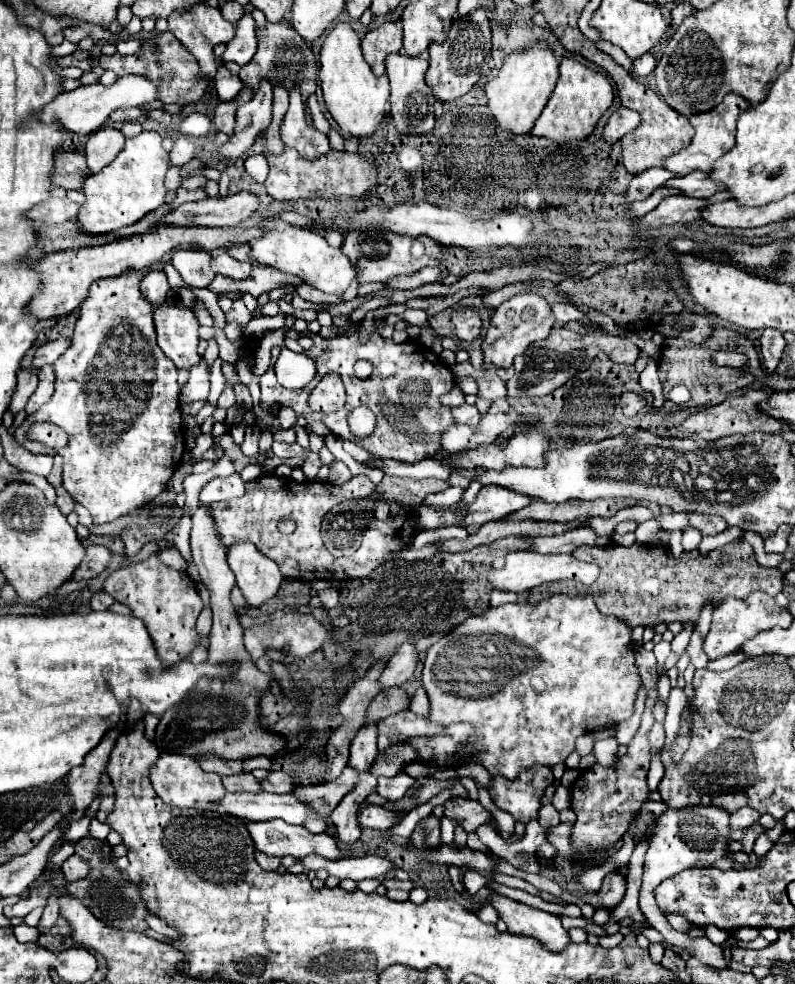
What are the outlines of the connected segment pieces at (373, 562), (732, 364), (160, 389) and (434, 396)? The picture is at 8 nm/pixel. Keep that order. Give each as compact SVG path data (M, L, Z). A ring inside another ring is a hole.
M275 475L265 477L267 483L265 487L261 485L261 479L249 481L247 483L247 493L241 499L225 501L225 503L213 503L211 511L217 517L215 521L219 523L217 529L221 531L221 541L225 547L233 545L233 541L249 541L257 545L257 549L273 559L281 573L289 579L301 579L301 581L313 581L313 579L327 579L327 581L347 581L355 577L367 577L373 569L377 569L389 553L401 551L411 535L415 533L415 515L409 511L405 517L389 517L385 521L373 519L371 525L367 527L363 541L359 549L349 555L349 557L333 557L327 553L323 539L321 539L321 521L327 511L337 507L343 499L357 499L357 497L367 497L373 493L375 485L369 481L369 477L359 475L353 477L345 485L331 485L331 483L297 483L293 479L279 479ZM281 519L293 519L295 531L291 535L283 535L279 531L279 521Z
M715 351L713 355L713 363L717 367L729 367L729 369L741 369L745 365L745 357L743 353L737 351Z
M127 271L125 275L113 277L113 279L101 279L95 281L93 287L89 289L89 297L85 301L85 307L79 309L79 319L75 323L75 333L73 333L73 341L71 347L61 355L61 359L57 359L57 363L53 363L55 369L55 395L49 403L45 403L37 413L27 415L27 419L15 429L13 437L17 439L19 445L23 445L25 449L37 449L37 443L29 441L27 429L31 423L35 421L49 421L55 423L57 427L61 427L67 435L69 435L69 443L61 449L57 449L57 453L63 457L63 487L67 489L67 493L79 501L81 505L85 505L93 517L95 524L106 524L113 522L121 515L127 515L131 510L145 505L151 501L151 495L157 495L165 489L169 477L173 475L175 467L179 465L183 453L185 453L185 439L183 439L183 431L181 431L181 411L179 411L179 385L177 385L177 367L173 367L173 361L169 361L169 357L157 347L155 341L155 327L153 327L153 307L149 307L149 303L145 303L141 291L139 291L139 277L135 271Z
M371 333L367 343L359 343L357 339L343 339L343 335L333 337L333 339L315 339L313 349L305 353L315 359L317 375L325 375L337 369L347 391L347 403L335 413L319 415L311 411L307 405L307 395L317 385L317 379L311 381L307 387L293 391L293 389L285 389L283 385L279 385L273 369L269 367L269 371L261 377L261 407L263 409L267 409L271 403L289 405L297 413L303 413L309 423L313 419L323 421L331 429L331 433L365 447L375 457L389 457L389 459L413 463L413 461L433 457L441 451L441 435L455 423L455 419L451 415L451 407L441 405L439 397L447 395L455 387L455 377L451 369L445 363L441 363L437 355L433 355L431 349L421 347L415 351L413 341L393 343L391 339L383 339L381 335ZM359 359L371 361L373 365L371 377L359 379L353 373L353 365ZM357 405L367 405L377 415L375 431L367 439L355 439L347 427L347 411L351 411Z

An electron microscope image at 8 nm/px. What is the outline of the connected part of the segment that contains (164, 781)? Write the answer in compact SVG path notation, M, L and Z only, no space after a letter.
M163 753L153 769L151 769L151 781L157 791L157 795L171 807L189 807L189 809L217 809L219 801L225 797L225 785L221 781L221 775L217 773L205 773L201 771L199 763L189 755L169 755Z

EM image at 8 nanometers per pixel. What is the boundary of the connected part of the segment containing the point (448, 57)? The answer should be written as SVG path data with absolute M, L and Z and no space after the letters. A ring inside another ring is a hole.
M487 7L475 9L471 15L457 17L451 25L451 31L445 43L429 45L429 69L425 73L427 85L433 89L435 97L441 101L455 101L465 95L483 75L491 73L491 21L487 15Z

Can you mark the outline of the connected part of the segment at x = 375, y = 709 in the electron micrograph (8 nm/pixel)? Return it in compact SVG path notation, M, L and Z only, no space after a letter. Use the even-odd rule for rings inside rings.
M399 687L385 689L369 703L369 707L365 711L365 723L379 723L381 719L395 715L407 707L409 707L409 699L403 689L399 689Z

